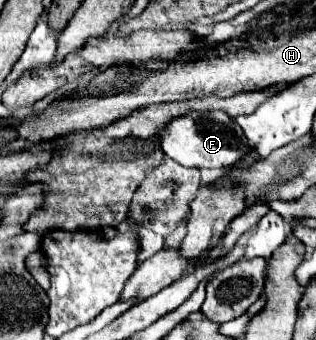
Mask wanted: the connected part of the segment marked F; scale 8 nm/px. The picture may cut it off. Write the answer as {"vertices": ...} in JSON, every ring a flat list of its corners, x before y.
{"vertices":[[189,112,185,116,171,118,159,132,161,150,175,162,189,168,227,168,241,160,249,152,249,142,241,130,225,112]]}

